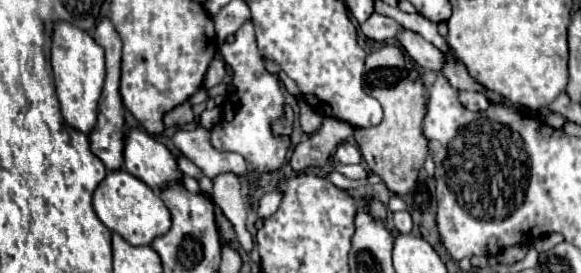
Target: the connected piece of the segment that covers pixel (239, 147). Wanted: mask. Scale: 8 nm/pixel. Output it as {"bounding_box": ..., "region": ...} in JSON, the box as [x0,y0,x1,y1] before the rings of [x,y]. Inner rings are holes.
{"bounding_box":[210,21,292,173],"region":[[[246,21],[238,29],[234,43],[220,41],[218,47],[220,47],[220,53],[224,57],[224,61],[234,71],[232,83],[236,87],[236,93],[234,93],[234,105],[232,107],[230,107],[230,97],[226,99],[228,105],[226,103],[222,105],[224,119],[216,127],[210,129],[210,143],[218,151],[240,153],[260,173],[278,171],[286,161],[286,153],[292,147],[292,141],[290,141],[288,135],[278,137],[274,133],[274,129],[270,129],[270,121],[274,121],[274,117],[282,117],[284,95],[282,95],[278,79],[264,69],[262,57],[260,57],[258,47],[256,47],[254,25],[250,21]]]}

